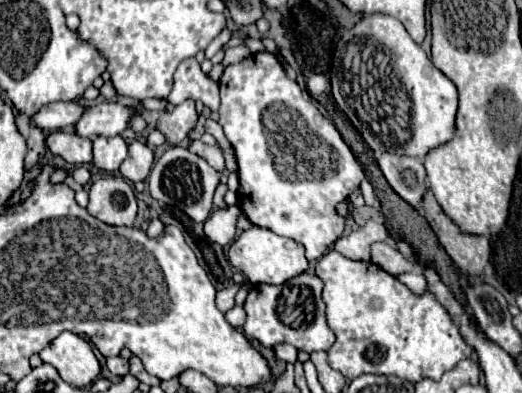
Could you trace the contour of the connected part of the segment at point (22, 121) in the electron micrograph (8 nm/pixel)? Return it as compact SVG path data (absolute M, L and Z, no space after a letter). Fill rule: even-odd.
M17 114L17 128L19 128L21 136L27 142L25 168L31 170L31 168L35 168L43 160L43 156L47 152L47 146L45 146L43 130L35 130L35 126L31 126L31 122L27 122L27 118L29 116L25 116L25 114Z

